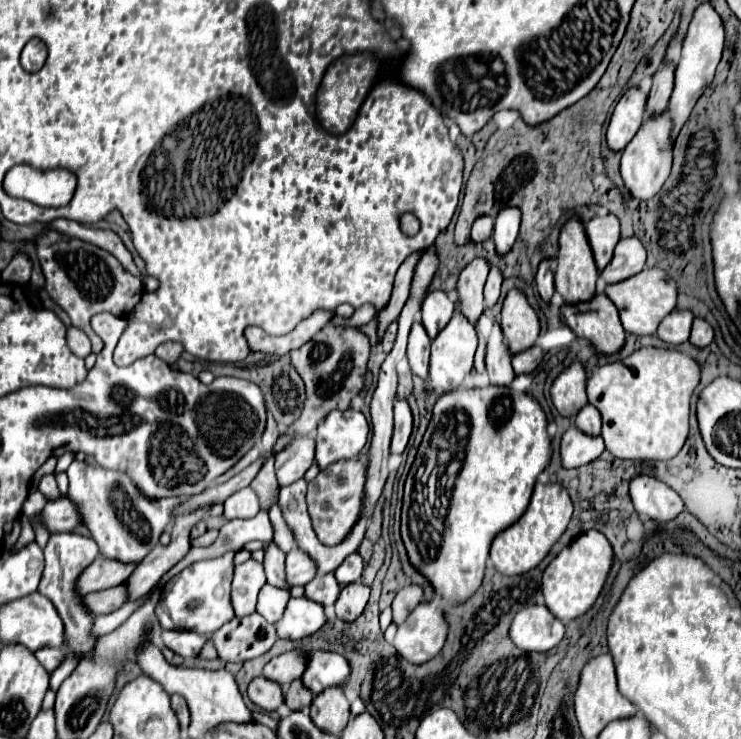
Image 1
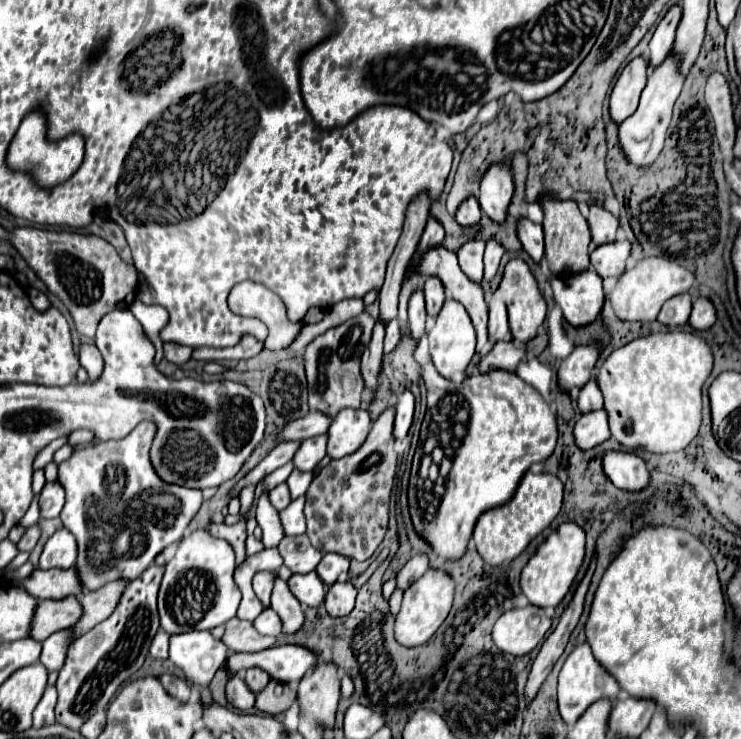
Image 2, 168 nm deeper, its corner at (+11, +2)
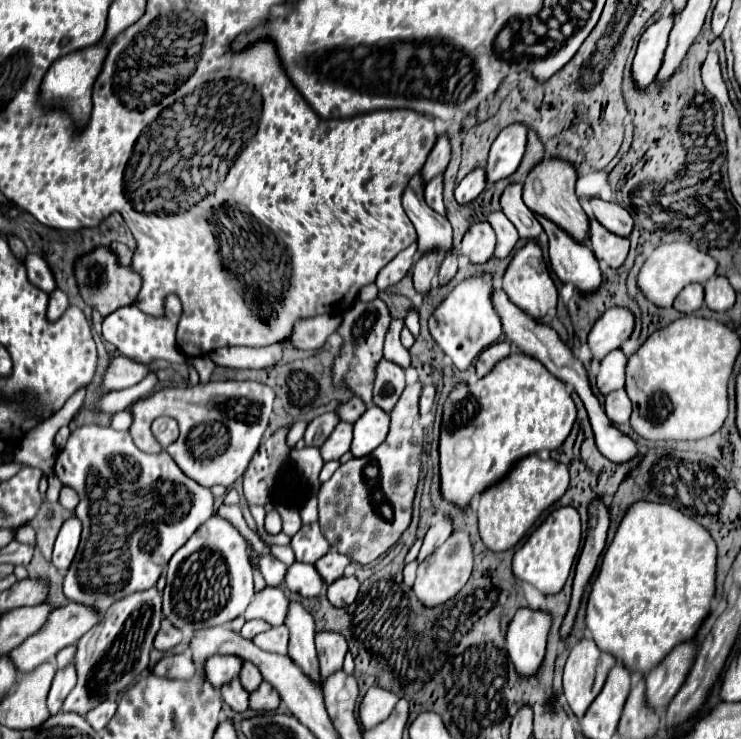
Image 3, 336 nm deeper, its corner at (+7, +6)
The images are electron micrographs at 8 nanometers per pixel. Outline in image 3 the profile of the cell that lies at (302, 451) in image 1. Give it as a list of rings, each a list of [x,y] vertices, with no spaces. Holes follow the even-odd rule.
[[[340,423],[326,439],[326,443],[320,447],[322,459],[324,461],[340,459],[344,453],[350,451],[350,445],[352,445],[352,423]]]

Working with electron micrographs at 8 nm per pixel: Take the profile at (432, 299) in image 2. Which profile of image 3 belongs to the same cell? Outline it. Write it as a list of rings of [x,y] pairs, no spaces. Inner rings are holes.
[[[450,251],[446,255],[446,259],[442,261],[442,265],[440,265],[440,271],[438,271],[440,285],[446,285],[456,275],[456,271],[458,271],[458,253],[456,251]]]

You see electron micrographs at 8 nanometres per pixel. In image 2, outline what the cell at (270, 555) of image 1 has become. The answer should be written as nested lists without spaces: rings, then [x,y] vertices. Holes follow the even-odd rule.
[[[278,575],[274,579],[274,589],[272,589],[272,609],[282,619],[282,625],[284,625],[282,633],[296,633],[302,627],[302,621],[304,621],[302,607],[290,593],[288,585]]]

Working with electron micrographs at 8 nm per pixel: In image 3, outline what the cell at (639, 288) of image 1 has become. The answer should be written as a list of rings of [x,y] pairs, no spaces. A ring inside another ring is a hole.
[[[686,241],[668,243],[668,245],[660,245],[658,249],[654,249],[654,253],[646,259],[646,263],[638,275],[638,285],[640,285],[642,293],[658,307],[672,307],[676,295],[686,285],[708,281],[716,273],[716,267],[718,267],[716,259],[710,257],[708,253],[700,251],[696,245],[686,243]]]

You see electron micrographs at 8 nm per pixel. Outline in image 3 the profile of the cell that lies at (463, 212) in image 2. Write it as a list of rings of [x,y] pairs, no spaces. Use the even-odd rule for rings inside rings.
[[[476,169],[476,171],[468,173],[456,187],[456,193],[454,193],[456,201],[468,203],[468,201],[476,199],[482,193],[484,185],[486,185],[486,171],[484,169]]]

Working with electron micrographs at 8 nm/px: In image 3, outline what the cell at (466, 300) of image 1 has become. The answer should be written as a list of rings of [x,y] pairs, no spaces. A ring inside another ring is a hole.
[[[480,221],[466,231],[460,253],[466,255],[472,263],[484,263],[492,257],[494,245],[496,245],[496,235],[492,231],[492,225],[488,225],[486,221]]]

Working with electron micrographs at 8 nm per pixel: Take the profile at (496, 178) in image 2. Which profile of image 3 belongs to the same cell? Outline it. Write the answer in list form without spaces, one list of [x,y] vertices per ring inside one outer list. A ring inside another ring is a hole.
[[[512,123],[492,143],[488,165],[486,165],[486,175],[488,181],[498,181],[516,171],[516,167],[522,161],[526,141],[528,141],[528,127],[522,123]]]

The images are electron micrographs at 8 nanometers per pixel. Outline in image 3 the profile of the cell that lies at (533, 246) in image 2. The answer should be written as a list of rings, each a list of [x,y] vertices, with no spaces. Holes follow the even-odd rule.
[[[512,183],[502,191],[500,207],[502,207],[504,215],[514,223],[520,237],[536,239],[542,233],[542,225],[538,223],[538,219],[532,215],[532,211],[522,201],[522,185],[520,183]]]

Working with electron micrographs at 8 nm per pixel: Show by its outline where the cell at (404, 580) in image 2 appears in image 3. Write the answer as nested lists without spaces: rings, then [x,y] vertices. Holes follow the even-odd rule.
[[[448,515],[438,517],[424,537],[424,545],[420,549],[418,561],[424,561],[436,549],[436,545],[442,545],[450,537],[450,533],[452,533],[452,519]]]

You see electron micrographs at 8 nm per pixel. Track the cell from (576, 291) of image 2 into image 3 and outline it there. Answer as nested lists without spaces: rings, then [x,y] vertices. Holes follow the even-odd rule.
[[[536,215],[550,239],[550,263],[554,273],[566,283],[576,283],[580,293],[592,293],[602,283],[598,259],[586,243],[574,241],[564,229],[556,227],[550,219]]]

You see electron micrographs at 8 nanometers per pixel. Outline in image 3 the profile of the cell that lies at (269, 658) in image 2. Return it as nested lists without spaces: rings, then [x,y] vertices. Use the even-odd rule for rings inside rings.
[[[212,655],[208,663],[204,663],[204,679],[214,687],[222,687],[224,683],[238,677],[242,667],[242,659],[236,655]]]

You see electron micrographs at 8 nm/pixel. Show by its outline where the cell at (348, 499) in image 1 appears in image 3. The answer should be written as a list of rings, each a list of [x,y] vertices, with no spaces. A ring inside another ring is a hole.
[[[416,381],[408,385],[398,399],[396,407],[392,409],[390,417],[390,433],[386,441],[372,451],[366,457],[352,459],[326,481],[318,489],[318,511],[320,511],[320,527],[324,537],[330,541],[332,549],[336,549],[342,555],[348,555],[352,561],[360,565],[368,565],[376,561],[380,555],[384,555],[408,529],[412,521],[412,503],[416,495],[416,487],[422,473],[422,453],[424,453],[424,429],[420,427],[420,411],[418,411],[418,399],[420,399],[422,383]]]

